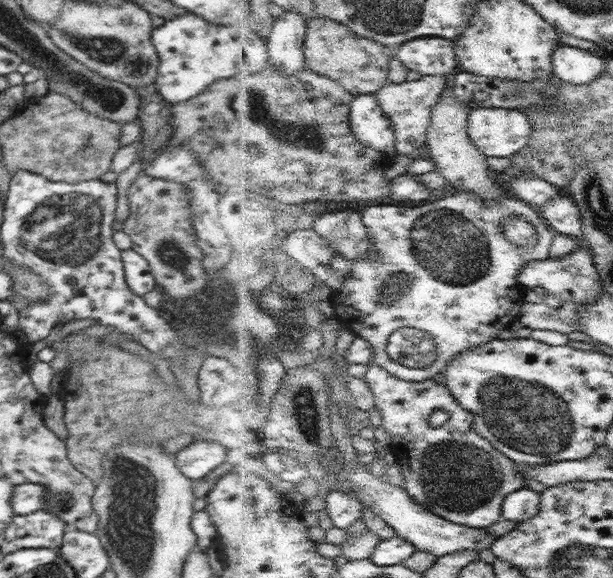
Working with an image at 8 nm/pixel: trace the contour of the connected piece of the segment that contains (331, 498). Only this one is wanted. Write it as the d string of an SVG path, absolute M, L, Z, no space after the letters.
M334 489L327 496L327 511L337 528L349 532L353 525L364 518L364 503L349 493Z

